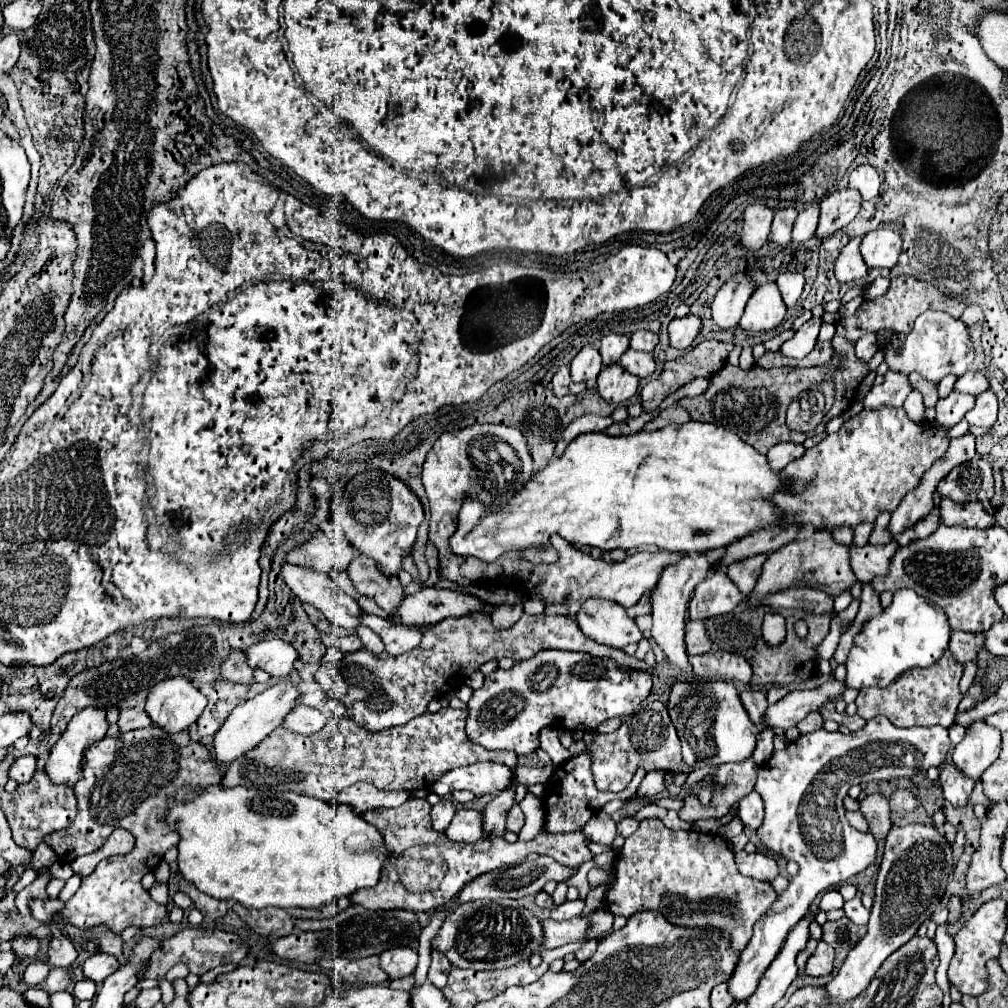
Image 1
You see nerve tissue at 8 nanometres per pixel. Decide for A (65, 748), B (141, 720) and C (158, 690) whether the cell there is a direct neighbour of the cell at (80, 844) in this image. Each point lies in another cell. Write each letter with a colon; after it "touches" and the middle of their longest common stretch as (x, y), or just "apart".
A: touches (84, 758)
B: touches (135, 729)
C: touches (168, 731)

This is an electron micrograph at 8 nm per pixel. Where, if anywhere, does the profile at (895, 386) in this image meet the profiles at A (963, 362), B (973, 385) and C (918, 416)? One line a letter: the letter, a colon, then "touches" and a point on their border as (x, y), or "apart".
A: touches (899, 371)
B: apart
C: touches (906, 397)

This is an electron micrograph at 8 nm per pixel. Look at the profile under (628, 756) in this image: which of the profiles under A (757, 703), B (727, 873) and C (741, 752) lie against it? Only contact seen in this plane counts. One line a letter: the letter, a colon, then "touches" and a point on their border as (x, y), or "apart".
A: apart
B: apart
C: touches (678, 737)

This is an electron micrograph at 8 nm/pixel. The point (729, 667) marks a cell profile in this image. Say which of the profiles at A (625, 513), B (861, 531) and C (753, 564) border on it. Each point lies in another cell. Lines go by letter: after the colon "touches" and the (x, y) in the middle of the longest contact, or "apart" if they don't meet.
A: apart
B: apart
C: apart

